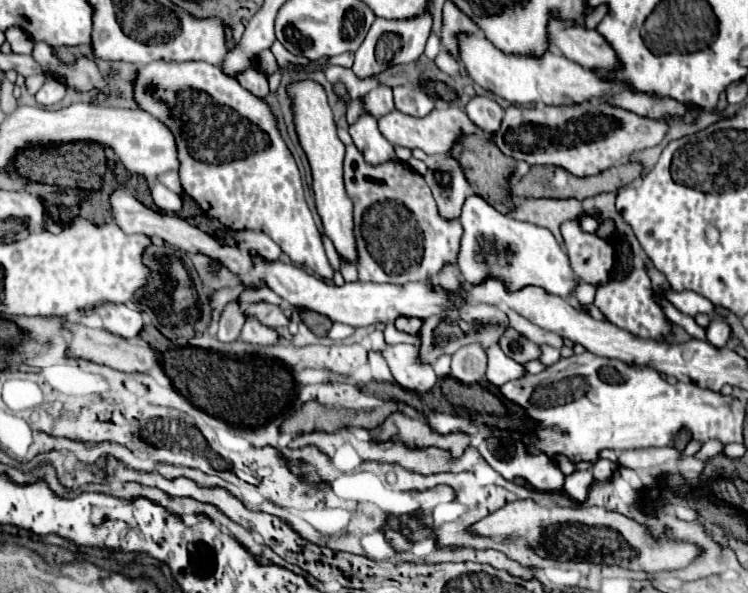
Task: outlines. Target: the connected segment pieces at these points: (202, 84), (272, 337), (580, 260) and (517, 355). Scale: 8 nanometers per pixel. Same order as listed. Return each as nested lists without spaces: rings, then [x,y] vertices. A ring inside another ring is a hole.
[[[153,61],[139,67],[139,77],[135,83],[135,101],[141,109],[161,119],[173,131],[181,159],[181,185],[185,193],[193,197],[209,217],[219,219],[225,227],[235,231],[265,231],[283,249],[283,253],[289,255],[293,263],[313,269],[315,275],[325,281],[333,279],[333,267],[327,261],[321,235],[305,203],[299,169],[291,151],[279,135],[275,117],[267,103],[257,99],[253,93],[245,91],[237,79],[229,79],[219,67],[201,61]]]
[[[247,319],[241,331],[241,341],[251,343],[251,345],[275,345],[277,343],[277,333],[269,327],[261,327],[261,323],[257,323],[257,319]]]
[[[579,217],[563,221],[561,235],[577,277],[589,285],[607,283],[615,263],[613,245],[593,233],[585,233],[579,225]]]
[[[513,327],[505,329],[505,333],[499,339],[499,347],[503,349],[503,353],[507,357],[517,361],[519,365],[525,365],[525,363],[541,357],[541,347],[537,343],[521,337]]]

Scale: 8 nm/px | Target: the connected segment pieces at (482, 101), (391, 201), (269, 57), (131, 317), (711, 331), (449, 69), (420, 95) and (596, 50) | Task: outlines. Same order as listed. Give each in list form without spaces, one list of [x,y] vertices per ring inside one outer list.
[[[473,97],[467,103],[465,113],[477,129],[489,135],[497,133],[503,119],[503,109],[493,99],[487,99],[487,97]]]
[[[349,145],[347,153],[345,153],[345,189],[347,195],[351,197],[353,205],[355,205],[355,239],[357,239],[357,271],[359,271],[359,279],[361,281],[371,281],[371,283],[407,283],[407,281],[425,281],[431,275],[437,275],[437,271],[441,271],[441,263],[445,263],[445,259],[449,259],[449,263],[455,263],[457,259],[457,247],[459,247],[459,239],[461,239],[461,225],[457,221],[447,221],[441,219],[441,215],[437,215],[437,207],[433,203],[433,195],[425,183],[425,179],[421,175],[417,175],[415,171],[409,169],[407,163],[383,163],[381,167],[373,167],[369,163],[365,163],[363,155],[357,151],[357,147]]]
[[[265,49],[265,51],[261,51],[261,53],[259,53],[255,67],[257,67],[261,73],[265,73],[267,77],[269,77],[269,75],[273,75],[273,73],[279,69],[279,65],[277,65],[277,61],[275,61],[275,57],[273,57],[271,49]]]
[[[101,303],[91,309],[83,309],[83,315],[99,313],[103,319],[103,327],[109,333],[121,335],[125,339],[133,339],[143,329],[141,313],[137,309],[129,309],[125,305],[113,305],[113,303]]]
[[[713,319],[713,323],[707,327],[707,341],[717,349],[725,347],[729,337],[731,337],[729,325],[723,319]]]
[[[439,51],[439,55],[435,57],[435,65],[437,65],[441,71],[449,73],[449,75],[457,75],[457,73],[459,73],[459,63],[457,63],[457,59],[455,59],[453,55],[449,55],[447,51]]]
[[[403,85],[393,87],[393,101],[397,111],[411,117],[425,117],[435,109],[435,101],[426,93],[422,90],[415,93],[412,88]]]
[[[553,21],[549,25],[551,45],[559,47],[567,59],[581,63],[595,71],[613,71],[619,69],[619,59],[615,49],[599,35],[595,29],[573,27],[571,23]]]

